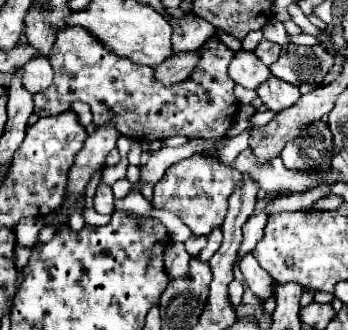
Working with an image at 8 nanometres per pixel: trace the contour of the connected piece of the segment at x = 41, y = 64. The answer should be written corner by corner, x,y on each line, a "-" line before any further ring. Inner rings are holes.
35,56
23,66
23,86
31,90
31,94
43,92
53,82
53,70
45,56

